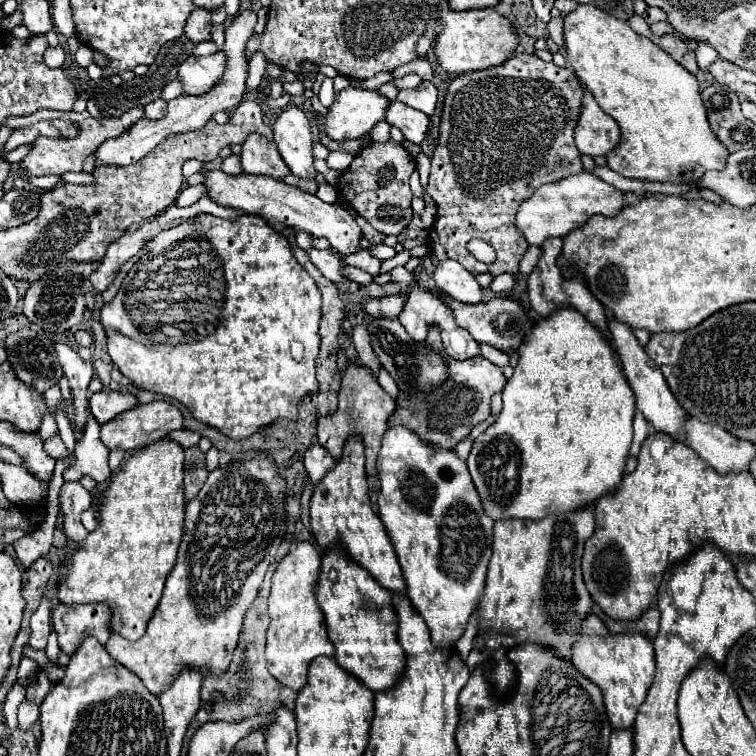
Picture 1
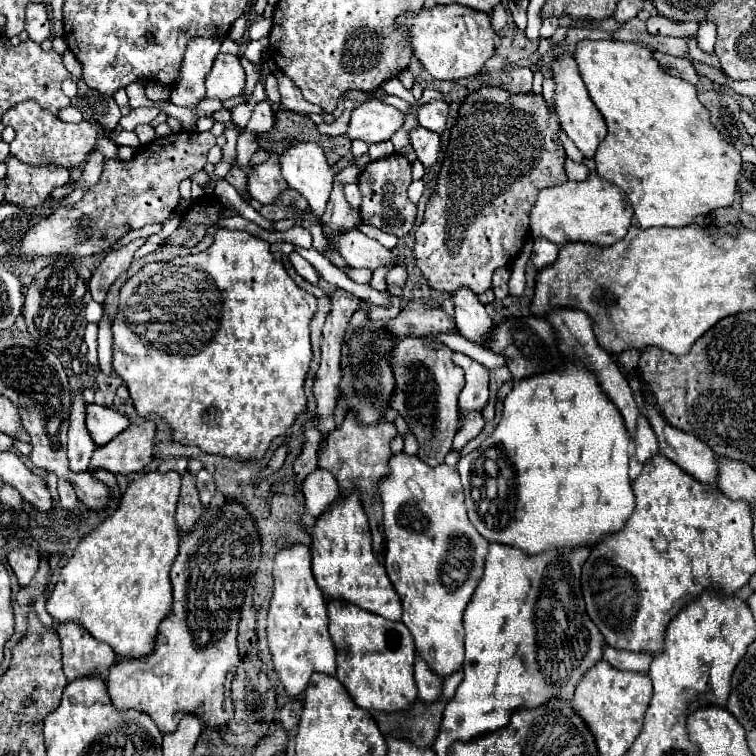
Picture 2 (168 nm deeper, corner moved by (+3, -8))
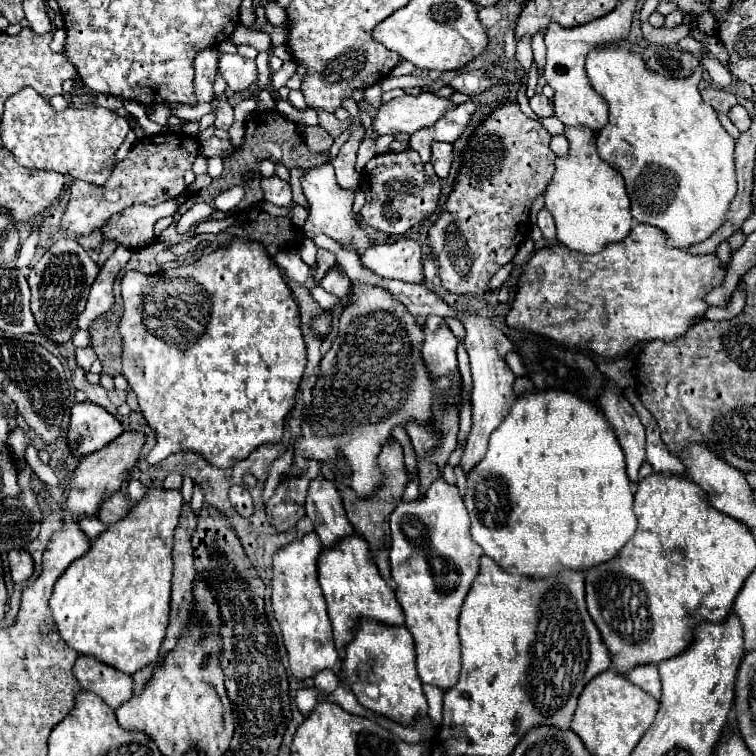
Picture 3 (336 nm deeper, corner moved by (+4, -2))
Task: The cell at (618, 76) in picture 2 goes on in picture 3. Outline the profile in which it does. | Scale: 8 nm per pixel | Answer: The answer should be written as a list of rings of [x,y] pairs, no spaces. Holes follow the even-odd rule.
[[[613,44],[589,52],[587,76],[609,104],[609,122],[597,134],[597,152],[625,178],[633,218],[639,220],[639,224],[659,228],[669,248],[689,248],[707,240],[725,222],[729,204],[737,194],[737,176],[733,158],[735,140],[725,132],[715,110],[703,102],[697,90],[701,68],[685,80],[665,78],[651,72],[639,54],[631,54]]]

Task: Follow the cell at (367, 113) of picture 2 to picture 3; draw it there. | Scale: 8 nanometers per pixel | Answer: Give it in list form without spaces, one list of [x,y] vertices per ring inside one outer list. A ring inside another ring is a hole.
[[[423,92],[417,96],[401,96],[391,100],[389,104],[383,104],[375,130],[379,134],[413,134],[425,126],[433,126],[445,112],[457,108],[449,98],[441,98],[433,92]]]

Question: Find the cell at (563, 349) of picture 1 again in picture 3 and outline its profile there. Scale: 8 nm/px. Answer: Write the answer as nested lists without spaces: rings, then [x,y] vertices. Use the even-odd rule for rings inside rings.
[[[563,390],[523,394],[521,398],[515,400],[509,416],[491,434],[487,456],[467,476],[465,506],[467,506],[467,512],[471,516],[471,536],[483,548],[483,552],[491,560],[495,560],[503,570],[507,570],[509,574],[519,574],[519,576],[529,576],[529,578],[557,576],[557,572],[561,572],[561,568],[585,572],[597,564],[603,564],[605,560],[613,560],[615,556],[619,556],[621,548],[633,538],[633,534],[637,530],[637,518],[633,512],[631,482],[629,482],[627,472],[625,472],[625,460],[623,460],[621,446],[617,444],[615,432],[609,428],[609,422],[605,420],[605,416],[595,406],[591,406],[585,400],[577,400],[577,396],[563,392]]]

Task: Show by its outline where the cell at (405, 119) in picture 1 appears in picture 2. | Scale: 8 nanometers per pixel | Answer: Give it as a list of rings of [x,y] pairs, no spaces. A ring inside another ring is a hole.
[[[418,126],[410,130],[410,144],[414,152],[418,154],[418,160],[424,166],[432,166],[438,158],[438,148],[440,148],[440,136],[430,134],[430,130]]]

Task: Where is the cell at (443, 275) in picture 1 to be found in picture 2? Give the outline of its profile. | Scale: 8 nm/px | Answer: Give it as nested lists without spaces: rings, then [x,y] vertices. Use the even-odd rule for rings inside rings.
[[[466,286],[452,292],[450,298],[454,302],[454,320],[460,334],[476,344],[482,344],[494,326],[484,304]]]

